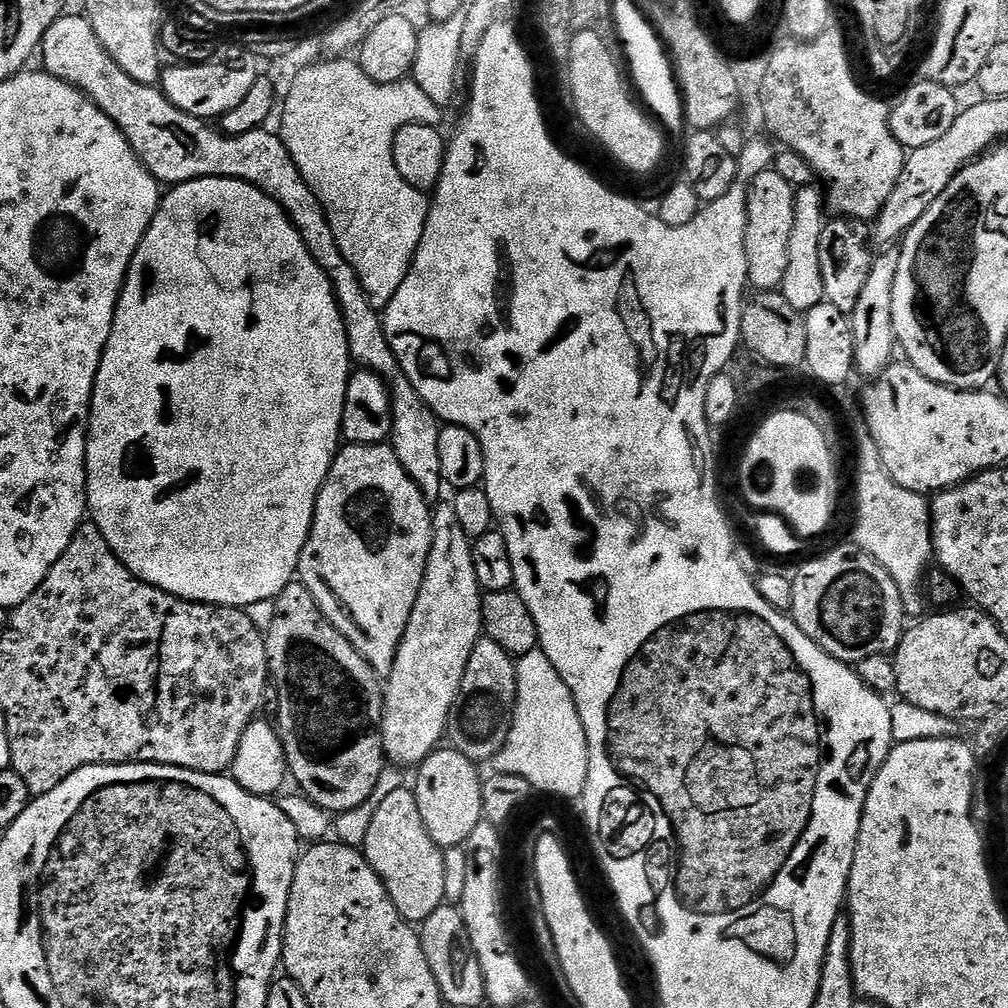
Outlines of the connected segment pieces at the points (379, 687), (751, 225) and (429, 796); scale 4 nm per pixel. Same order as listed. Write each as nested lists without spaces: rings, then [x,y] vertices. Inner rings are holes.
[[[300,582],[289,584],[288,589],[284,591],[283,596],[278,600],[279,608],[276,621],[272,623],[271,628],[267,629],[266,639],[268,642],[268,658],[270,661],[270,672],[280,684],[284,684],[282,694],[284,696],[280,706],[280,724],[279,731],[282,733],[282,739],[288,757],[288,767],[290,769],[291,779],[300,783],[299,791],[310,800],[315,800],[319,808],[324,808],[330,814],[339,814],[354,810],[368,802],[374,788],[378,784],[379,775],[386,767],[386,753],[384,751],[384,739],[382,738],[382,722],[384,721],[384,690],[385,685],[381,677],[372,669],[372,663],[365,658],[363,651],[355,643],[352,644],[324,617],[324,612],[320,609],[318,601],[312,597],[312,592],[308,588],[303,588]]]
[[[769,170],[758,174],[747,185],[748,222],[746,224],[746,262],[748,283],[757,293],[774,292],[786,278],[790,262],[790,234],[794,231],[796,189],[782,174]]]
[[[451,746],[441,747],[432,752],[418,765],[420,772],[416,776],[414,791],[418,798],[418,810],[422,813],[422,822],[426,822],[426,830],[430,838],[442,850],[459,848],[467,845],[470,834],[474,834],[474,826],[484,819],[482,806],[482,775],[477,765],[470,758],[457,752]]]

